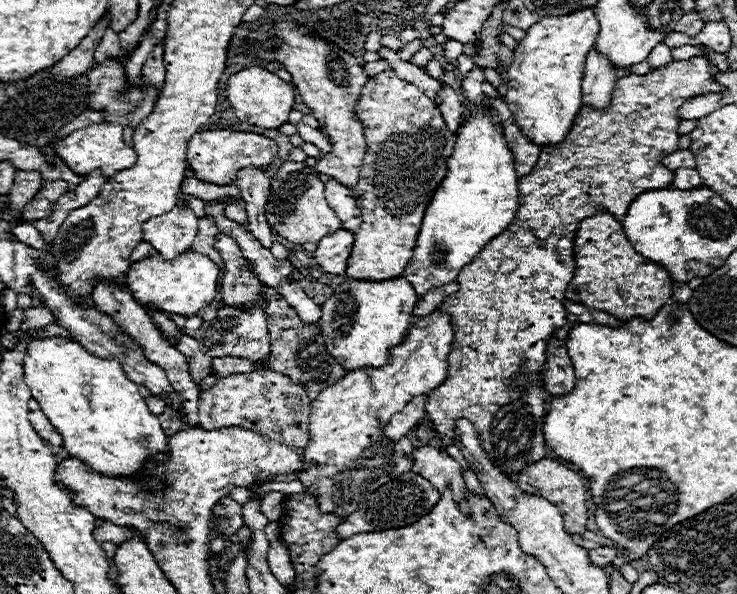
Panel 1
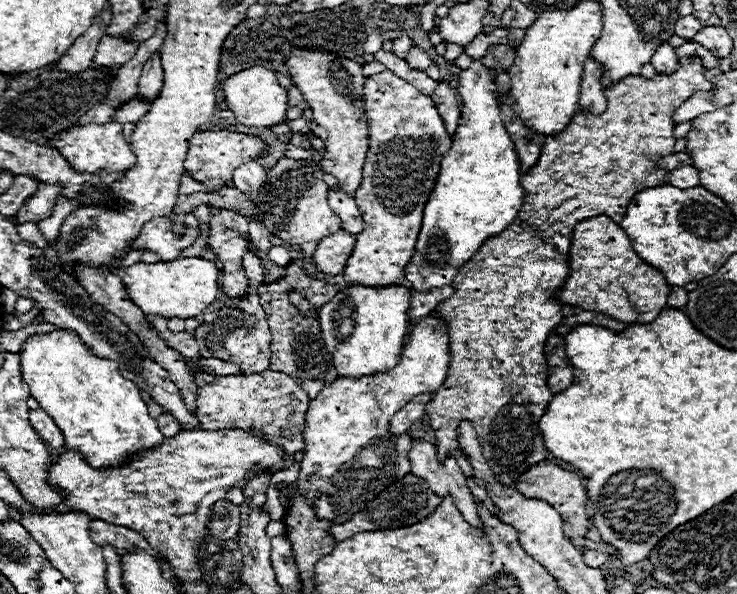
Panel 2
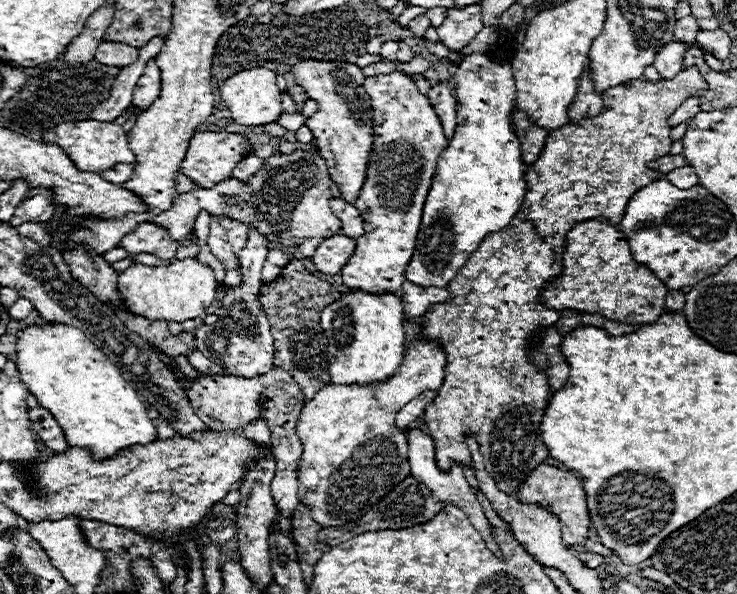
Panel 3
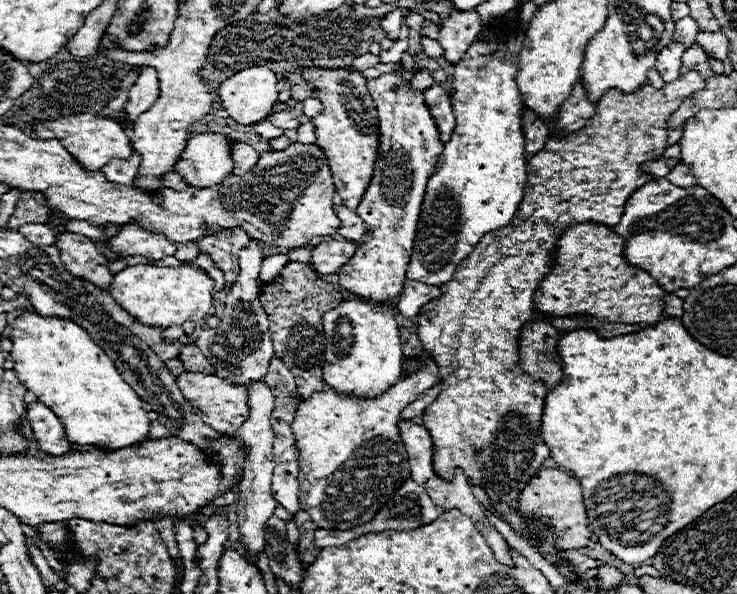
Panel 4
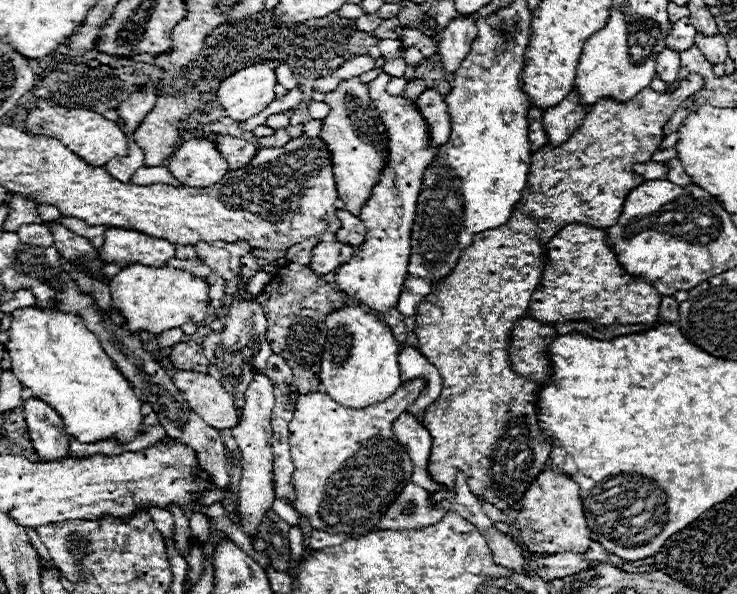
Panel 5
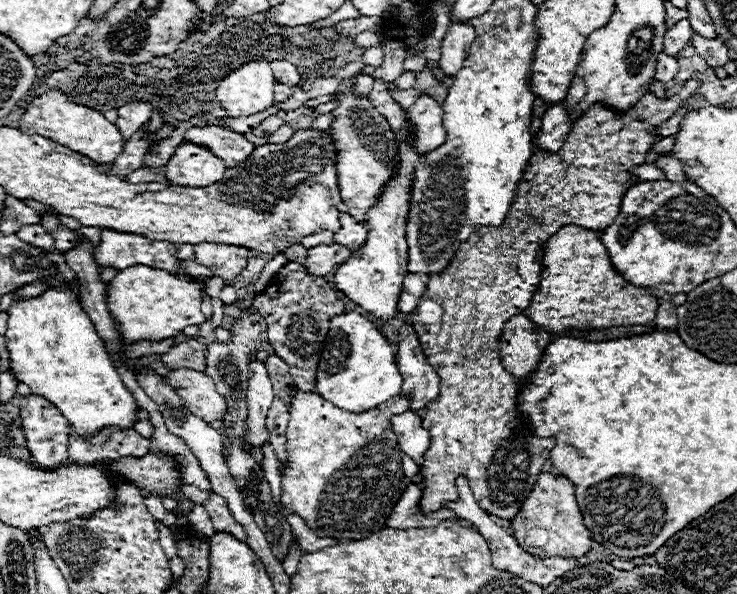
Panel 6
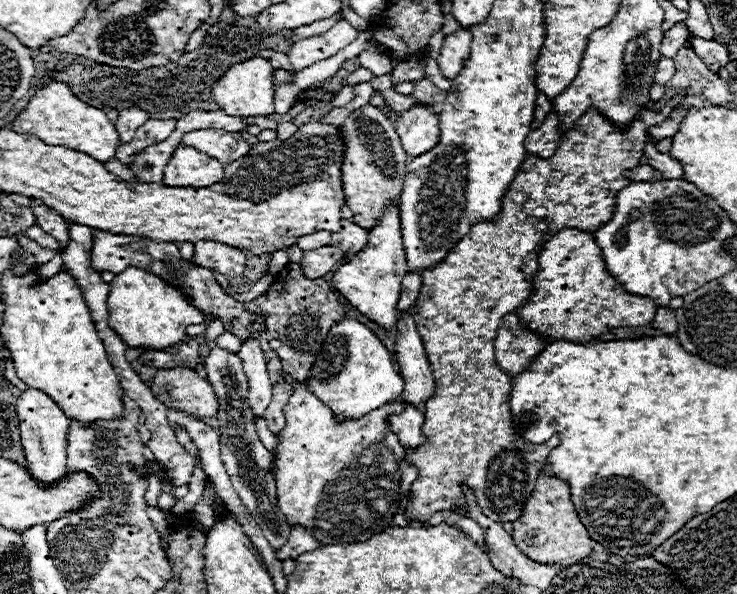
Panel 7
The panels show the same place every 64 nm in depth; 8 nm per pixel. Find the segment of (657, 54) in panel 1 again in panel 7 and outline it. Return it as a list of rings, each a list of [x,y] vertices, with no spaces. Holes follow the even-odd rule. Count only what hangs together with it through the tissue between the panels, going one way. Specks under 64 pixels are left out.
[[[660,58],[660,64],[656,66],[656,76],[654,76],[654,80],[656,80],[658,84],[666,84],[666,82],[670,82],[670,78],[674,76],[674,72],[676,72],[674,60],[672,60],[672,58]]]

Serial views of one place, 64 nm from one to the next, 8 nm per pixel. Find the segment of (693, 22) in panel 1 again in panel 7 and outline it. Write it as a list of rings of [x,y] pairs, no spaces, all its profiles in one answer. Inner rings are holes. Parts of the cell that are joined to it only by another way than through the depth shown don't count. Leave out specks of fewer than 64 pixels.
[[[678,22],[674,28],[670,28],[664,34],[664,40],[662,40],[662,46],[660,46],[660,54],[666,56],[666,58],[674,58],[676,52],[688,42],[688,38],[690,38],[690,32],[688,32],[686,24]]]

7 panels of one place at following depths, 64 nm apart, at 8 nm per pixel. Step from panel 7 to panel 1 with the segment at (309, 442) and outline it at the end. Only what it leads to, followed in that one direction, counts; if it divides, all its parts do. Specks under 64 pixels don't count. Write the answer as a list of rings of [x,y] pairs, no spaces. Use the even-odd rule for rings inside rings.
[[[436,308],[438,318],[434,320],[432,316],[420,318],[410,330],[408,336],[402,344],[396,348],[388,350],[390,364],[384,368],[364,368],[356,372],[348,372],[342,380],[338,380],[334,386],[324,388],[320,396],[312,402],[312,412],[310,412],[310,444],[304,450],[304,460],[314,462],[314,466],[306,472],[298,474],[298,480],[306,486],[306,492],[316,496],[320,502],[322,512],[334,512],[338,516],[348,516],[352,514],[360,502],[364,502],[376,488],[382,484],[394,480],[396,476],[408,472],[414,464],[412,452],[414,446],[410,442],[392,442],[386,436],[382,436],[384,426],[390,422],[390,418],[400,412],[414,396],[428,394],[436,386],[442,384],[446,378],[448,362],[446,356],[452,346],[452,324],[450,316],[446,312],[440,312]]]

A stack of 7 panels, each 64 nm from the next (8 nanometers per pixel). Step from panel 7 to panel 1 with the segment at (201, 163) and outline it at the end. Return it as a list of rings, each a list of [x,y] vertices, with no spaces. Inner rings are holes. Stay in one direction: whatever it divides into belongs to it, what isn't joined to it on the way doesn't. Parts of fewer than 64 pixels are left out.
[[[204,130],[196,132],[188,142],[188,164],[194,170],[194,176],[212,184],[230,184],[236,180],[236,172],[240,168],[260,168],[266,170],[272,160],[278,156],[278,146],[274,140],[254,134],[254,132],[232,132],[232,130]]]

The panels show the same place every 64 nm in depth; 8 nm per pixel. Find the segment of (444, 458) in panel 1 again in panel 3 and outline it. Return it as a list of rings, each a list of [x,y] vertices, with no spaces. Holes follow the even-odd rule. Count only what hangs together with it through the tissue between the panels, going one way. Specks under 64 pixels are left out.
[[[404,430],[404,434],[406,434],[408,446],[410,446],[410,450],[408,450],[408,462],[410,462],[412,476],[414,476],[416,480],[424,482],[424,484],[430,488],[432,496],[434,496],[438,502],[452,502],[454,506],[458,506],[458,508],[468,516],[470,524],[484,536],[488,548],[500,558],[502,554],[500,554],[500,550],[498,550],[498,546],[496,546],[496,542],[494,542],[494,538],[492,538],[492,534],[490,534],[490,530],[488,530],[490,524],[488,524],[488,520],[486,520],[486,516],[484,516],[484,510],[482,510],[480,502],[476,500],[476,496],[474,496],[472,488],[470,488],[470,484],[466,482],[464,474],[462,474],[462,468],[460,468],[456,462],[452,462],[452,464],[450,464],[450,470],[448,470],[448,472],[442,472],[442,470],[436,466],[436,452],[434,452],[434,442],[432,442],[432,438],[426,436],[426,434],[420,432],[420,430]]]

